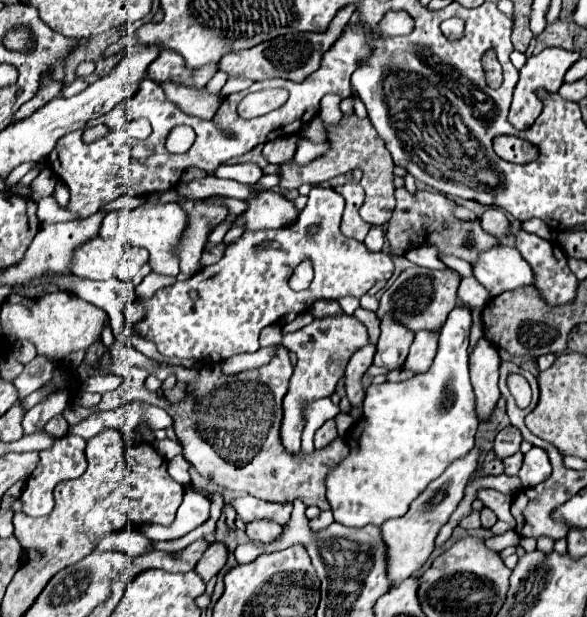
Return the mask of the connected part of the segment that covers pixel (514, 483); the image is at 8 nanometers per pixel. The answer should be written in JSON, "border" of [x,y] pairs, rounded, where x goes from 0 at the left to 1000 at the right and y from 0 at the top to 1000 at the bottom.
{"border":[[[852,768],[848,771],[811,775],[797,786],[797,789],[794,789],[794,802],[790,802],[790,809],[784,812],[780,825],[770,831],[767,844],[750,857],[750,864],[746,864],[746,870],[743,870],[743,887],[756,883],[756,877],[770,867],[770,857],[780,851],[780,844],[784,844],[790,835],[801,831],[801,825],[804,825],[801,818],[804,818],[804,812],[811,809],[811,796],[814,796],[818,789],[838,789],[838,793],[864,804],[874,804],[891,793],[888,778],[882,771]]]}

